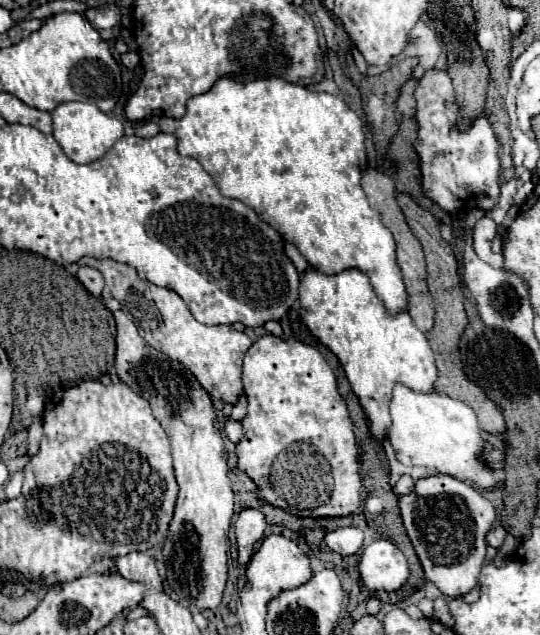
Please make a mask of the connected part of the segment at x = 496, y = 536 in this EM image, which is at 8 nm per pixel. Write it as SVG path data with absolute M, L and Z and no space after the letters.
M498 525L498 527L492 527L490 531L488 531L488 535L486 535L486 541L488 541L488 545L492 545L492 547L500 547L502 545L502 541L504 541L504 535L506 535L506 531Z

